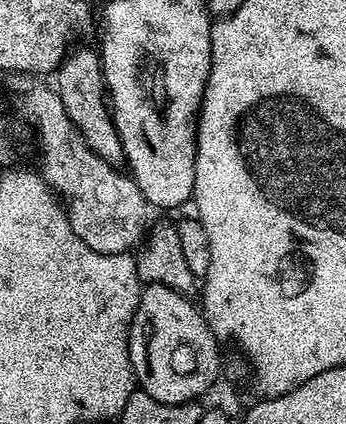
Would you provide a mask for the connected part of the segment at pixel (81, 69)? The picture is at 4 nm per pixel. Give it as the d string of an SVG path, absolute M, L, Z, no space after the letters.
M74 47L62 60L55 73L55 87L67 110L67 118L75 124L87 146L107 163L117 166L125 159L123 142L117 133L110 105L107 103L105 79L101 73L101 57L89 48Z

